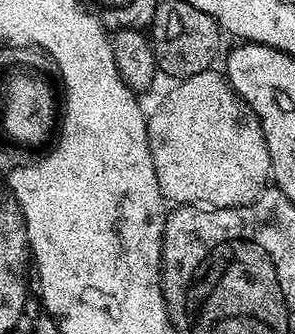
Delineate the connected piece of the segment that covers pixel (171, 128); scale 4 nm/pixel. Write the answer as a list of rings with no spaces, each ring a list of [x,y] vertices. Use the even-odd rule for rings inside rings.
[[[218,71],[202,72],[180,79],[179,84],[167,96],[167,101],[159,108],[159,113],[153,115],[147,121],[147,137],[151,147],[151,157],[153,166],[157,174],[159,189],[163,192],[164,201],[170,202],[175,206],[206,206],[209,208],[242,208],[252,204],[253,201],[262,194],[268,187],[267,179],[271,176],[271,148],[267,145],[267,136],[263,133],[263,124],[259,121],[259,116],[254,107],[248,104],[242,96],[239,96],[232,88],[231,83],[222,75],[218,76]]]

